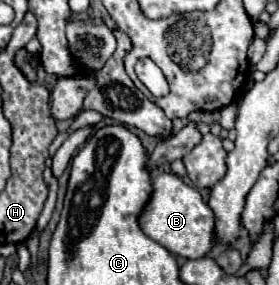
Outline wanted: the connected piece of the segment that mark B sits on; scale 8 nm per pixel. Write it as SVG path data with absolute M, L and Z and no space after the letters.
M160 174L152 182L152 186L154 186L152 198L140 218L142 230L172 254L178 254L182 258L206 256L216 242L216 234L214 234L216 216L210 210L210 206L204 202L202 194L196 188L182 182L176 174Z

